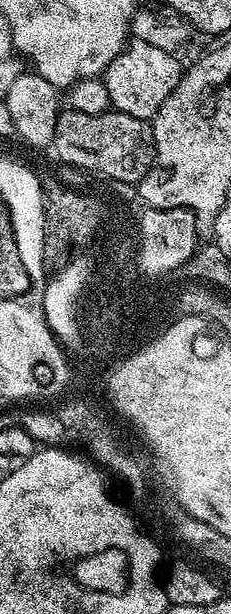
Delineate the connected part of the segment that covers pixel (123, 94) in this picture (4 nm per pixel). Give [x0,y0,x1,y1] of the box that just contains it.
[103,38,183,121]

